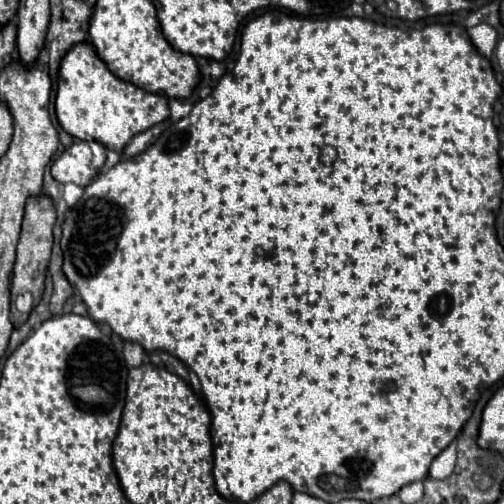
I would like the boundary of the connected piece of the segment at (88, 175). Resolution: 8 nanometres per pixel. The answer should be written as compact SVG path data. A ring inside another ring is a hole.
M74 139L72 147L52 163L52 177L58 183L76 183L86 187L96 179L105 161L106 148L102 144Z

